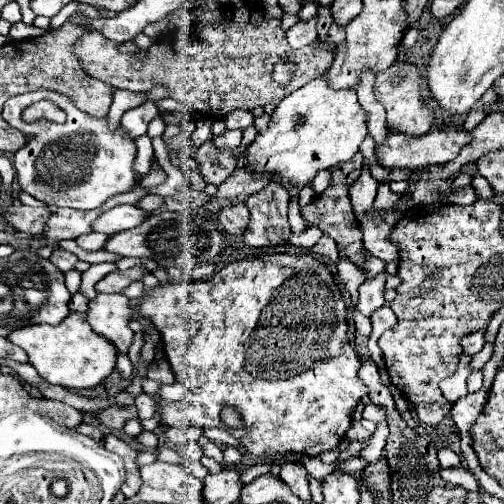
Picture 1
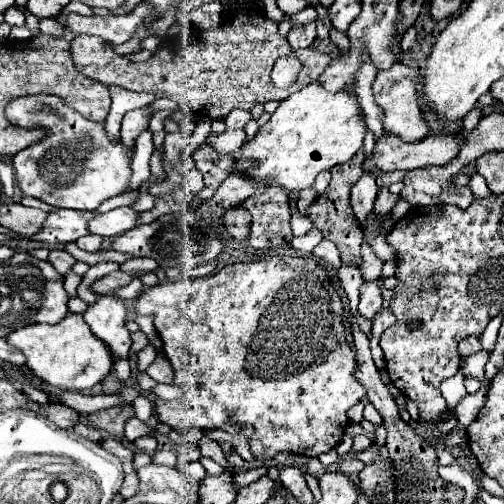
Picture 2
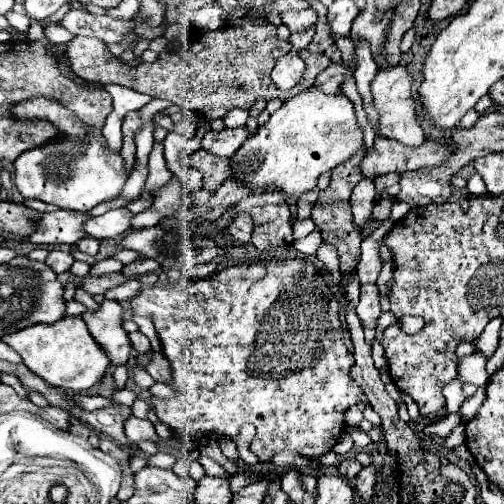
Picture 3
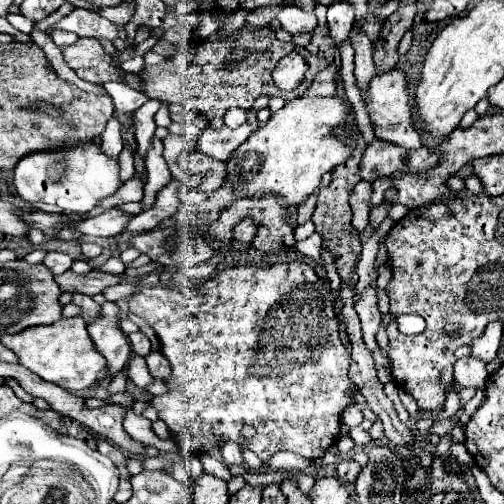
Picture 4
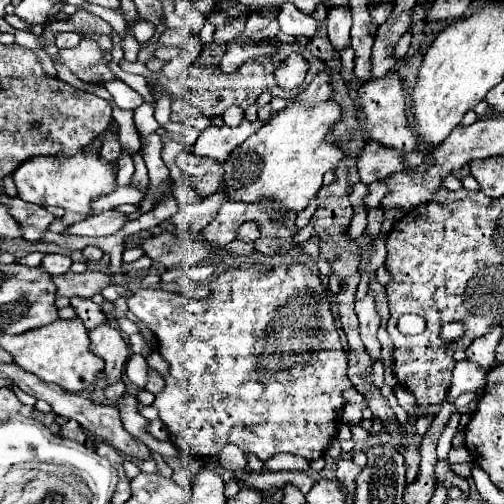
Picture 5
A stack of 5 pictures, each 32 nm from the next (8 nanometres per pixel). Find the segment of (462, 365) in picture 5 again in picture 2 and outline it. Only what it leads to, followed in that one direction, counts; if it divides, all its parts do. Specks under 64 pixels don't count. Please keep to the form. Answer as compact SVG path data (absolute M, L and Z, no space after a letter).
M480 350L480 352L472 354L472 356L468 356L466 362L464 362L466 376L476 376L476 378L484 380L484 366L486 366L488 358L490 358L488 350Z

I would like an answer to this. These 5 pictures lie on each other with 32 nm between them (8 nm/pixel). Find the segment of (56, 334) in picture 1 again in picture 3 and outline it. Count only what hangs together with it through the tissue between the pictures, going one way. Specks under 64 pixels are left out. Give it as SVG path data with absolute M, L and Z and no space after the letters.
M64 316L62 320L50 326L34 324L32 328L12 332L2 340L24 358L22 364L28 366L36 376L66 392L82 392L92 388L102 380L102 376L110 368L108 356L104 356L96 340L92 340L92 334L88 332L82 316Z

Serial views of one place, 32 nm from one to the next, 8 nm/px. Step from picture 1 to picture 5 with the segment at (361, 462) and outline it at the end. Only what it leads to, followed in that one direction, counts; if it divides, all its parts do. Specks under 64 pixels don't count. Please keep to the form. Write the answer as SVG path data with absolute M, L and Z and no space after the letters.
M338 460L336 464L336 478L344 486L346 492L354 492L354 480L360 472L360 466L354 460Z

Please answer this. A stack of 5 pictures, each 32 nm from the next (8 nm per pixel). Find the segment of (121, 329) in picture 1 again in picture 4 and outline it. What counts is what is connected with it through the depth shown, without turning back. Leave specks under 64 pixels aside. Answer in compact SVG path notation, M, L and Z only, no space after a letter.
M104 302L100 316L88 324L88 334L96 344L96 350L108 360L110 374L118 372L128 364L130 342L120 330L120 308L116 302Z

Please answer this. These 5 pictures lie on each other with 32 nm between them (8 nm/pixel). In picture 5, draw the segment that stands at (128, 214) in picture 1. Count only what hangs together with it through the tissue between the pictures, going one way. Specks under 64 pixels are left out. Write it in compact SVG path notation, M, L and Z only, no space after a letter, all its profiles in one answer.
M108 210L98 216L88 216L82 222L76 222L68 228L68 234L78 236L110 236L116 234L126 224L126 214L118 210Z

